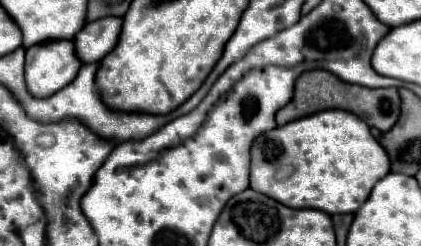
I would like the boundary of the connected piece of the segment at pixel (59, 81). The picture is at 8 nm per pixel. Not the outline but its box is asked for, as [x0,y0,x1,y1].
[24,40,82,98]

